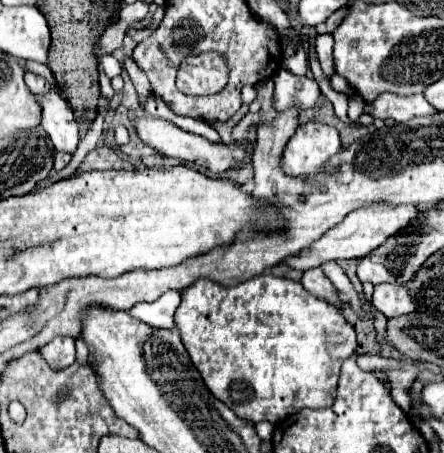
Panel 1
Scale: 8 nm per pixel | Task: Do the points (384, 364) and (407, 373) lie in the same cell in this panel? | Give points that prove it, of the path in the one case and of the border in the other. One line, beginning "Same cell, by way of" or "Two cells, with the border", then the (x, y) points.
Same cell, by way of (410, 370)

